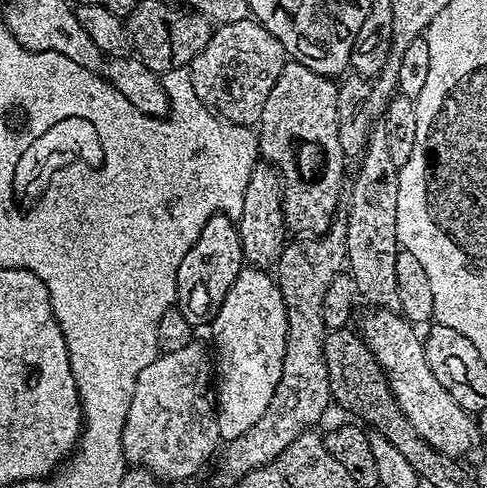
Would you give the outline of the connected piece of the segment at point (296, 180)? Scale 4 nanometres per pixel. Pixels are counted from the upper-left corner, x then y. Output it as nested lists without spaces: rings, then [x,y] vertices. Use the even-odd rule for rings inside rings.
[[[285,61],[270,96],[262,108],[258,123],[258,154],[265,163],[274,164],[284,188],[284,224],[296,236],[324,234],[337,217],[336,205],[341,205],[340,185],[344,182],[346,155],[338,144],[338,85],[329,75],[306,68],[301,62]]]

